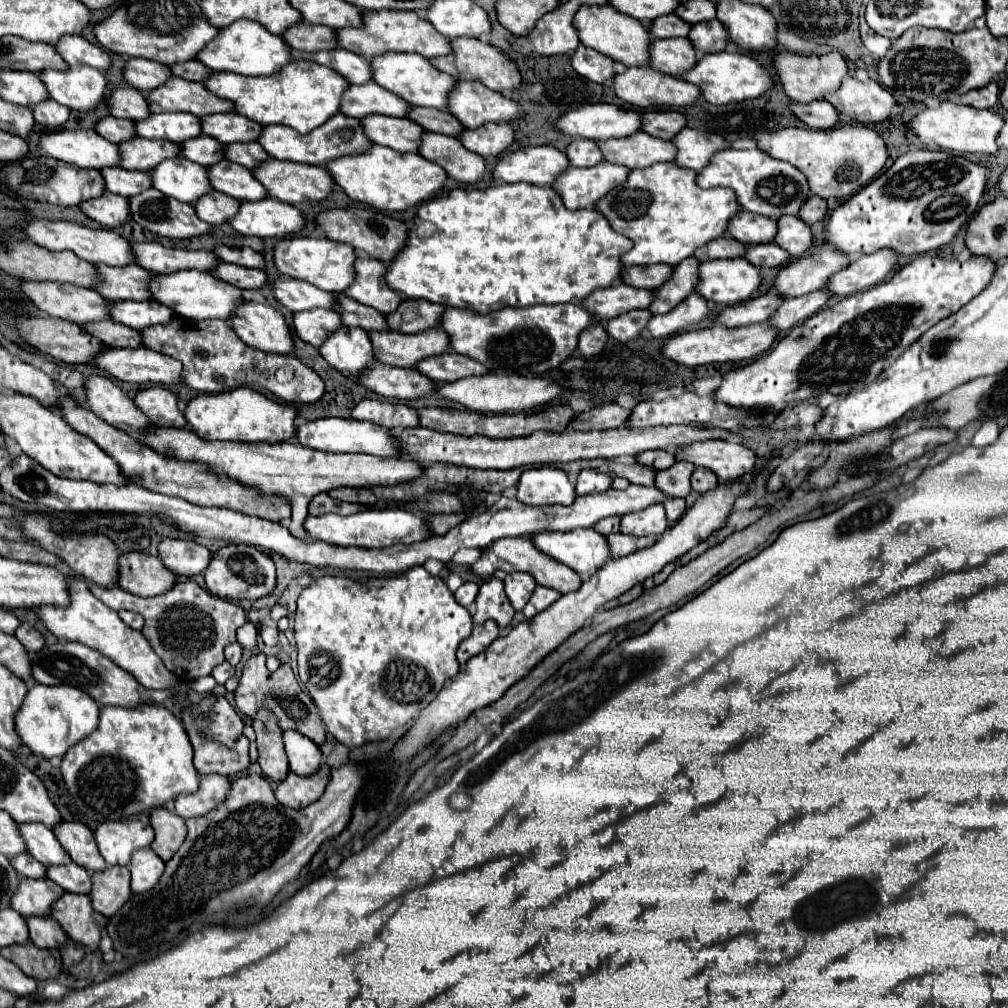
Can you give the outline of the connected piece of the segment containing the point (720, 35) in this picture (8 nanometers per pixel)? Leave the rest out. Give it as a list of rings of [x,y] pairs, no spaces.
[[[708,20],[694,24],[688,36],[700,52],[722,52],[728,46],[728,32],[720,20]]]

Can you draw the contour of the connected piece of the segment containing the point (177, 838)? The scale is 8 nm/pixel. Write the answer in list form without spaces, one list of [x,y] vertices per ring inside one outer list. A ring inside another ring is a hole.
[[[156,808],[150,814],[150,824],[156,832],[150,848],[166,862],[184,844],[184,838],[188,834],[186,822],[178,814],[172,814],[168,808]]]

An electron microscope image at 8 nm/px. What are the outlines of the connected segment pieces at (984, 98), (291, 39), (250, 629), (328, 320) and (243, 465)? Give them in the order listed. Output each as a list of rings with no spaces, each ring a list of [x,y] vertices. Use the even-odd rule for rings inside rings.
[[[996,82],[980,88],[980,90],[970,90],[968,94],[962,96],[962,102],[968,104],[968,106],[974,106],[974,108],[988,108],[992,110],[996,104],[998,104],[998,94],[1000,94],[1000,88]]]
[[[300,22],[298,26],[292,26],[290,30],[286,30],[284,40],[294,50],[308,52],[308,54],[340,48],[336,30],[332,30],[330,26],[316,26],[308,22]]]
[[[246,622],[244,626],[240,626],[238,630],[238,644],[246,650],[254,650],[258,646],[258,630],[252,622]]]
[[[314,308],[294,314],[294,330],[304,342],[316,348],[320,346],[320,342],[324,342],[324,338],[328,338],[328,334],[332,334],[332,330],[338,330],[340,326],[344,324],[340,322],[340,314],[336,314],[334,310]]]
[[[148,428],[140,432],[142,444],[152,446],[158,454],[166,458],[184,458],[184,462],[204,462],[214,474],[228,474],[244,482],[244,486],[256,486],[264,494],[278,494],[292,502],[292,520],[288,530],[306,538],[304,518],[308,516],[308,504],[318,492],[328,492],[338,486],[394,486],[410,482],[424,474],[424,466],[414,460],[404,458],[378,458],[368,454],[326,454],[298,442],[278,442],[278,444],[244,444],[244,442],[206,442],[196,438],[188,428]]]

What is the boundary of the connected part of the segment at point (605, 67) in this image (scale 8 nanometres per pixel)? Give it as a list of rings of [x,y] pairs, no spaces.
[[[580,46],[572,56],[572,66],[578,74],[584,78],[598,82],[598,84],[610,84],[614,78],[614,60],[592,50],[586,46]]]

